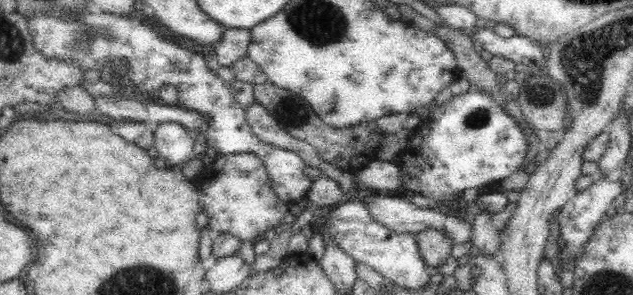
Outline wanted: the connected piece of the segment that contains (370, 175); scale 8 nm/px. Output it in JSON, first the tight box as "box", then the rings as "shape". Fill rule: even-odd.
{"box":[356,161,400,190],"shape":[[[371,161],[369,164],[356,167],[359,182],[375,190],[395,190],[400,186],[398,161]]]}

